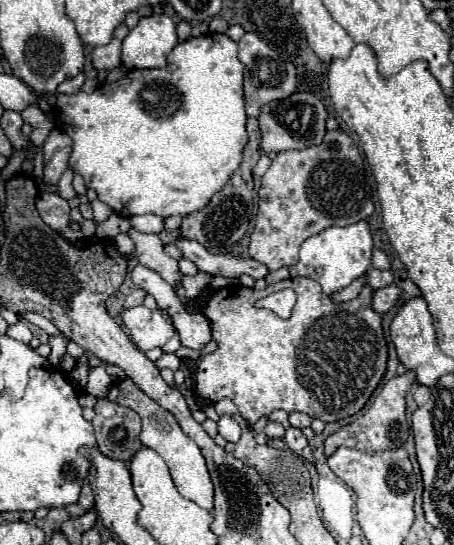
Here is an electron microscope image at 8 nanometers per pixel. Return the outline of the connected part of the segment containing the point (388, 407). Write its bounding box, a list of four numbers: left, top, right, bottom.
[324,370,416,456]

